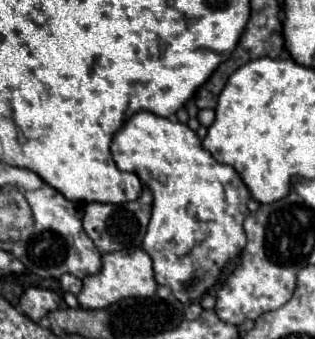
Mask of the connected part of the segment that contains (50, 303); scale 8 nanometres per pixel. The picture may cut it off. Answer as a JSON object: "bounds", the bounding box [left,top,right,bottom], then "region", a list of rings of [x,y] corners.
{"bounds":[21,287,61,321],"region":[[[29,287],[23,295],[21,295],[21,311],[33,319],[39,321],[41,317],[45,317],[49,311],[57,309],[61,297],[55,291],[49,289],[39,289],[39,287]]]}

